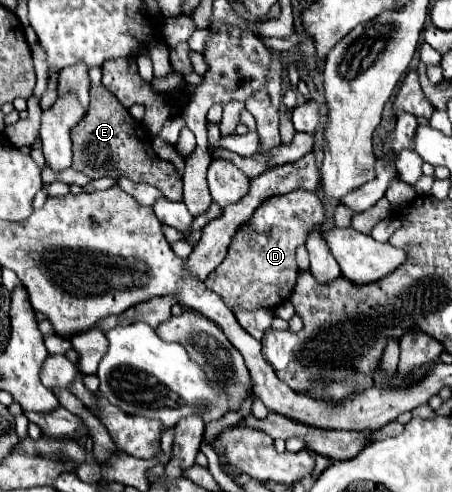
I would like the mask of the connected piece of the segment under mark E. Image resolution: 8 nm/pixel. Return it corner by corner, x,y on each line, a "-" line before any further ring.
104,87
90,89
90,109
84,119
72,129
72,145
74,145
74,163
76,171
82,171
90,179
102,177
126,177
134,183
150,183
164,193
170,201
182,201
182,177
176,173
174,165
162,161
150,145
150,135
144,125
128,113
120,105
120,101

